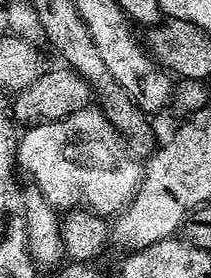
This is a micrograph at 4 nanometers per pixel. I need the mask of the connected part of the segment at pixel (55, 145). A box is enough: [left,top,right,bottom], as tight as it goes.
[16,106,144,218]

